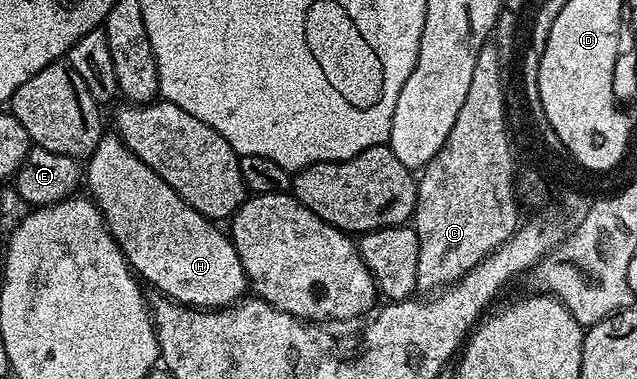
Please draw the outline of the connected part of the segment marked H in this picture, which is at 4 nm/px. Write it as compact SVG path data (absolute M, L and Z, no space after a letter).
M105 133L98 141L94 153L88 156L86 191L102 213L108 232L127 257L128 266L149 288L157 287L160 290L157 292L163 298L173 299L175 303L181 303L184 307L197 309L227 309L245 298L250 284L231 238L225 232L223 235L213 220L198 213L183 197L174 193L174 189L170 189L170 185L166 185L166 181L162 181L162 177L158 177L158 173L154 173L150 165L142 162L120 140L119 135Z

